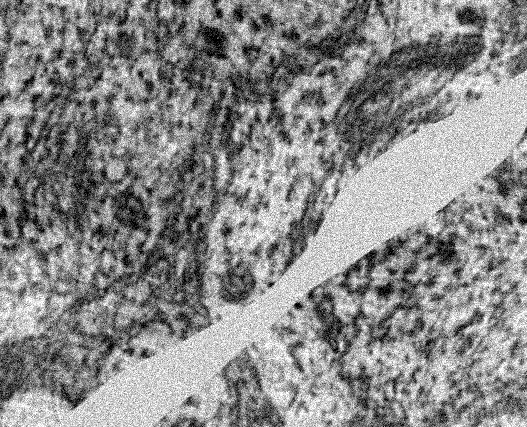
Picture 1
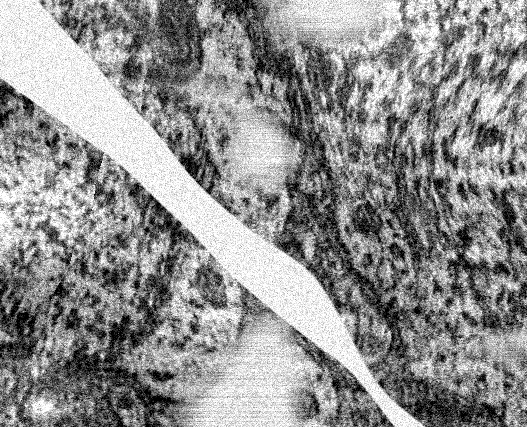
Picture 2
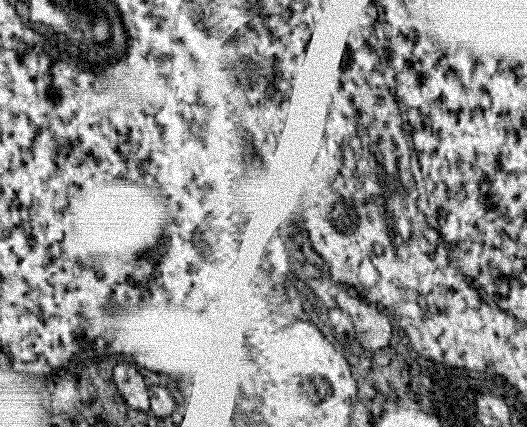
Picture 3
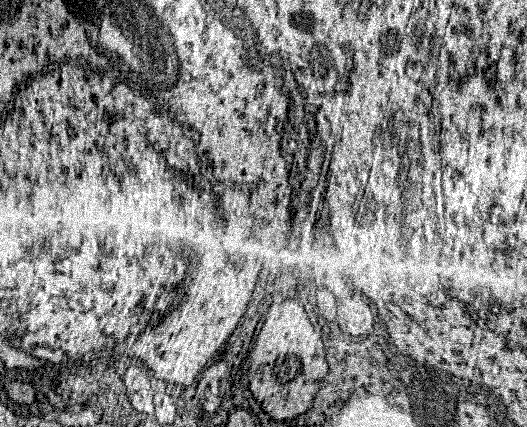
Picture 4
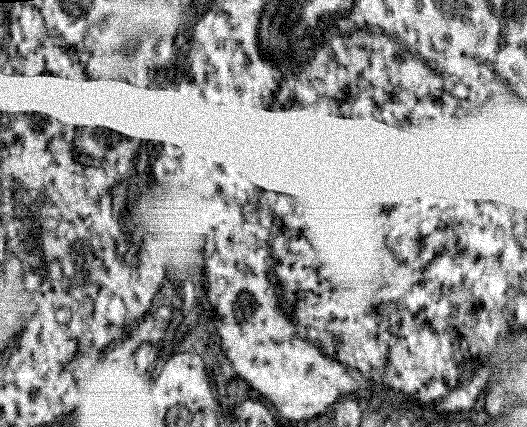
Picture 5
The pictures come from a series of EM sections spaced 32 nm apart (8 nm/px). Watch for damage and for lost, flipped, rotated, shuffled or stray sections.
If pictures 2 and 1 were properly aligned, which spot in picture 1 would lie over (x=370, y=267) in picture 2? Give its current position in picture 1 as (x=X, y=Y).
(x=123, y=262)

